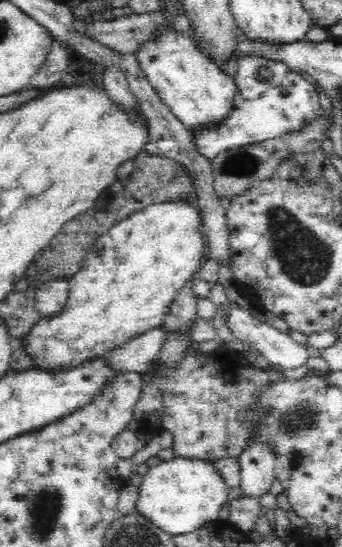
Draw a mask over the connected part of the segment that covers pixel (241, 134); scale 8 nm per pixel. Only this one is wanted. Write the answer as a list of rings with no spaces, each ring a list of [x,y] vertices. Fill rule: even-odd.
[[[289,71],[279,87],[268,89],[259,99],[246,100],[243,107],[234,108],[221,121],[194,125],[190,136],[201,157],[213,160],[226,149],[299,131],[322,113],[325,110],[321,108],[315,87],[298,72]]]

